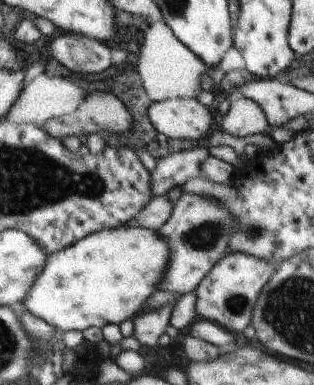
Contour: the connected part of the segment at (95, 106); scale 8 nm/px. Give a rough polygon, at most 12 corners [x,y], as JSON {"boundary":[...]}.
{"boundary":[[88,93],[70,115],[48,119],[52,137],[130,133],[118,97]]}

